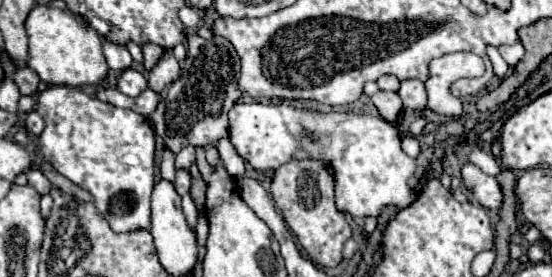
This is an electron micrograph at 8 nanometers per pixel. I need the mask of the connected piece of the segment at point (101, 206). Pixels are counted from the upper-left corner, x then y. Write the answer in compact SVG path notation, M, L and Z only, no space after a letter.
M50 85L46 87L44 91L38 93L38 99L36 99L36 111L40 113L40 117L46 121L46 127L38 139L38 147L44 155L44 159L48 163L52 163L52 167L62 173L66 179L70 179L72 183L76 183L78 187L90 191L94 195L94 205L96 209L104 215L104 219L108 221L110 229L114 233L130 233L134 229L148 229L150 227L150 195L152 195L152 189L154 189L154 129L150 125L150 121L138 113L134 113L132 109L122 109L122 107L116 107L116 105L110 105L106 101L98 101L94 95L90 93L84 93L82 89L76 89L76 87L66 87L66 85Z

